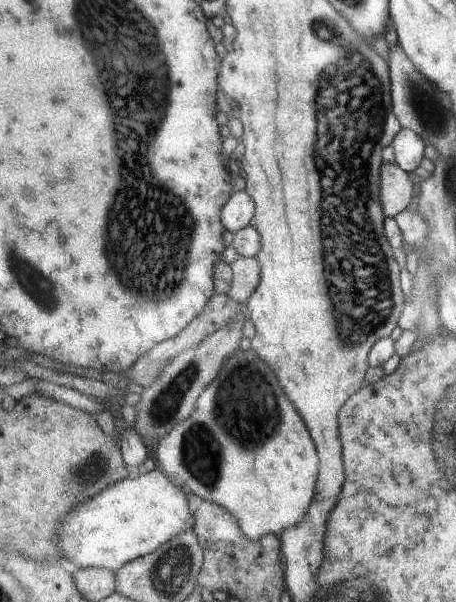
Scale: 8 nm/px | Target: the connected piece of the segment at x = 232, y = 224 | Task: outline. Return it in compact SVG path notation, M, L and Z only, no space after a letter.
M245 189L237 190L233 192L229 203L224 205L221 211L221 221L224 222L225 229L234 234L252 225L255 210L253 197Z

